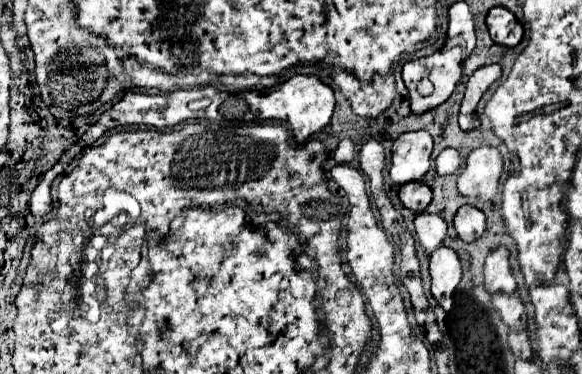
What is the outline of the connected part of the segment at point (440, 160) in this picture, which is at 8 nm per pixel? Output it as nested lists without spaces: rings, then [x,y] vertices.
[[[443,149],[441,153],[439,153],[439,157],[437,157],[437,175],[451,175],[451,173],[455,173],[459,167],[461,167],[461,163],[463,163],[463,159],[461,159],[461,155],[459,155],[459,151],[457,149]]]

